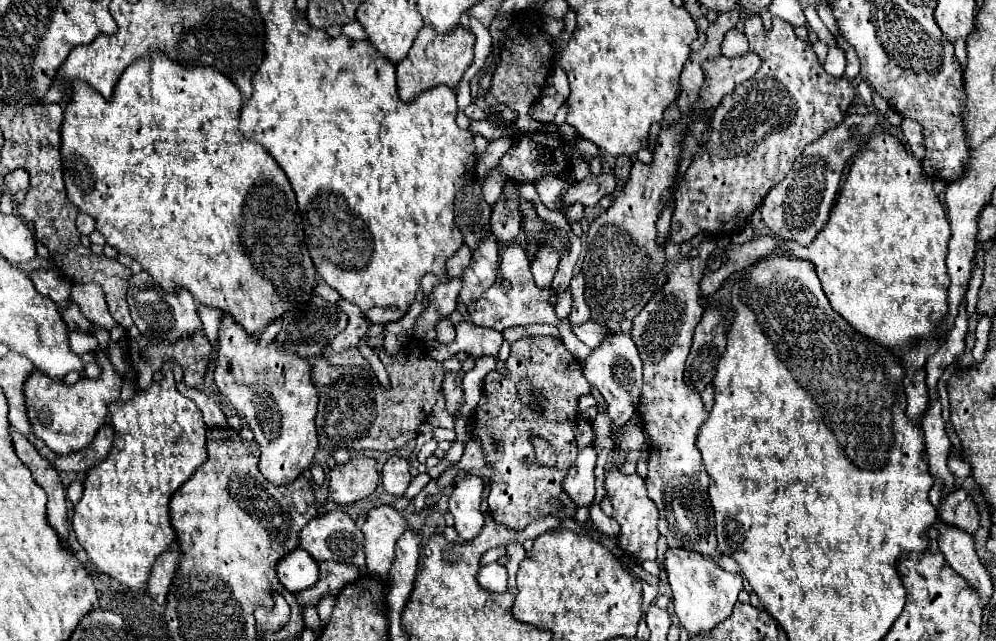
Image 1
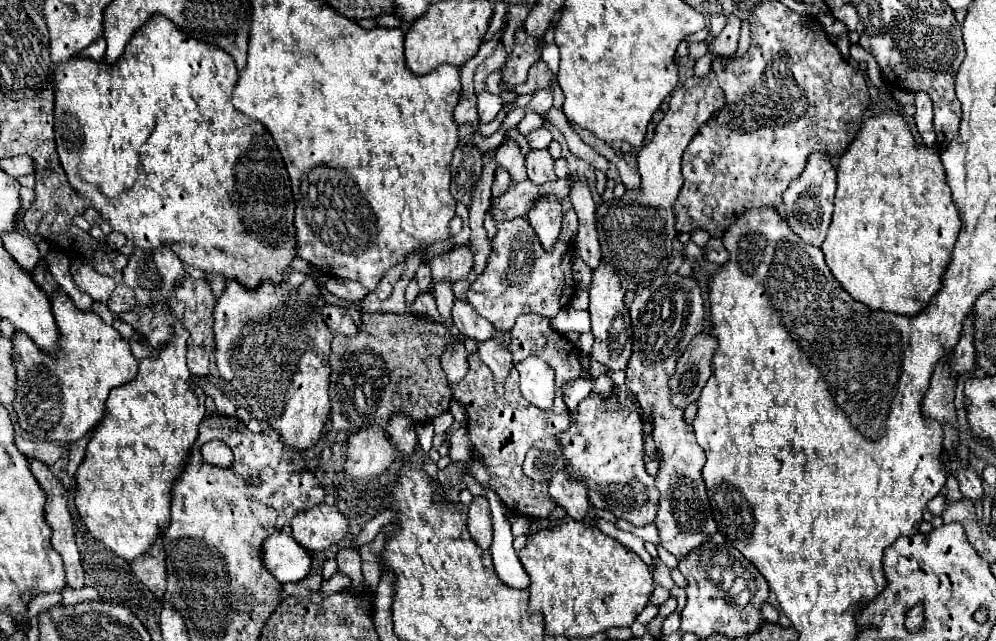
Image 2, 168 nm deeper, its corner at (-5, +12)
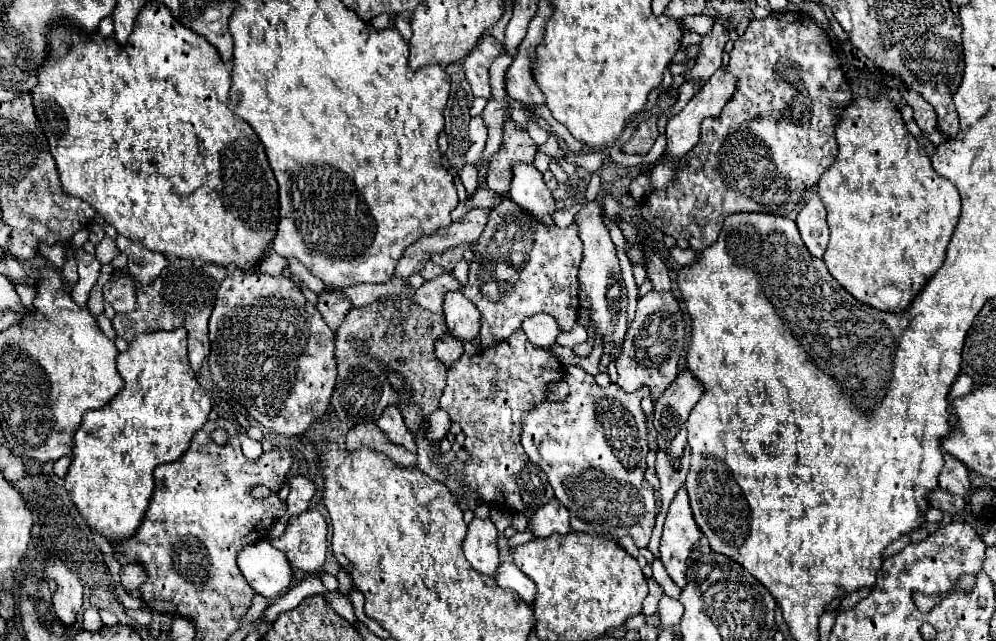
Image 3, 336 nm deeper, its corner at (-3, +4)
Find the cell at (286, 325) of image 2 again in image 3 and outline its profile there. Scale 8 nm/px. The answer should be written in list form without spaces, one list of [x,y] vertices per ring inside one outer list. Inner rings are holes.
[[[238,269],[234,273],[230,273],[222,281],[222,285],[220,285],[220,289],[216,293],[216,303],[214,303],[214,309],[212,309],[212,315],[210,315],[210,343],[212,343],[212,353],[210,353],[208,361],[210,361],[210,371],[212,371],[214,381],[226,393],[230,393],[266,431],[280,433],[280,435],[286,435],[286,437],[294,437],[294,435],[304,433],[316,419],[320,419],[326,413],[332,389],[334,389],[334,383],[336,383],[334,331],[330,331],[330,327],[324,323],[324,319],[318,313],[318,309],[304,299],[300,289],[290,279],[286,279],[282,275],[280,277],[272,277],[272,275],[264,275],[264,273],[242,273]]]

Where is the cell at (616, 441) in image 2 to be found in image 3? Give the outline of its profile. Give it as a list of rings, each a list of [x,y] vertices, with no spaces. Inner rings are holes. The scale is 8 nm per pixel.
[[[578,365],[564,367],[564,381],[570,385],[570,395],[562,403],[542,403],[528,411],[522,419],[522,447],[530,461],[540,465],[554,489],[556,499],[570,509],[572,515],[588,523],[592,533],[618,537],[632,537],[638,547],[646,547],[654,529],[654,489],[644,479],[646,453],[648,453],[648,423],[640,409],[644,391],[624,393],[618,383],[610,383],[606,389],[598,387],[594,377]]]

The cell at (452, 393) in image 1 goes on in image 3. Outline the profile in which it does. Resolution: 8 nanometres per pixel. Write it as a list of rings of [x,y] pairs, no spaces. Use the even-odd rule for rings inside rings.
[[[446,333],[442,339],[436,341],[436,357],[446,367],[454,365],[454,361],[458,361],[458,357],[462,357],[462,341]]]

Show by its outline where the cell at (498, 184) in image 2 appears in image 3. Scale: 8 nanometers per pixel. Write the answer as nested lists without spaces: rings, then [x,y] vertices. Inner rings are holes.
[[[508,119],[504,125],[502,149],[492,157],[492,163],[490,163],[490,173],[486,179],[488,187],[496,193],[508,193],[514,165],[518,165],[518,161],[534,163],[536,149],[538,147],[530,139],[530,135],[526,131],[518,129],[512,123],[512,119]]]

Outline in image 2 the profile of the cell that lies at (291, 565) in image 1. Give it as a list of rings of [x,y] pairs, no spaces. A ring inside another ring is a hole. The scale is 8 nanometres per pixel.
[[[274,533],[270,535],[260,549],[260,557],[264,567],[280,581],[280,583],[298,583],[310,571],[310,553],[302,549],[290,535]]]

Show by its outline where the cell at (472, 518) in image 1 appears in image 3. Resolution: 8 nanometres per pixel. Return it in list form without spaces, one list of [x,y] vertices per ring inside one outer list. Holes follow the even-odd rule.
[[[474,517],[468,525],[468,535],[464,539],[464,555],[470,565],[486,575],[494,575],[500,559],[498,559],[498,529],[490,519]]]

